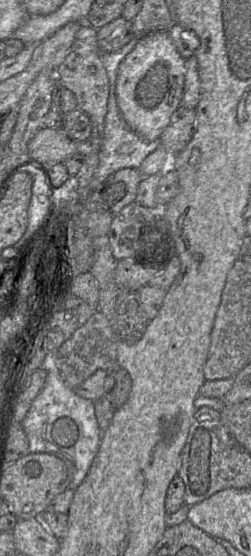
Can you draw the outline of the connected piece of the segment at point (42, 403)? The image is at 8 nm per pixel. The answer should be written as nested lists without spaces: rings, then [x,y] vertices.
[[[55,352],[46,354],[41,369],[46,372],[44,387],[33,400],[27,415],[21,422],[21,426],[29,441],[29,452],[49,453],[60,458],[67,466],[70,488],[75,490],[86,477],[101,443],[102,431],[99,428],[95,415],[94,402],[79,397],[73,389],[66,386],[56,366]]]

